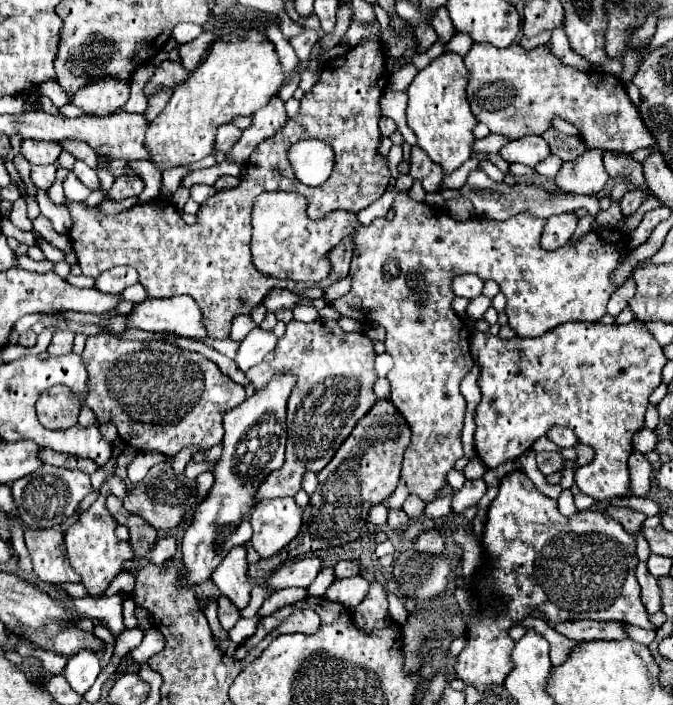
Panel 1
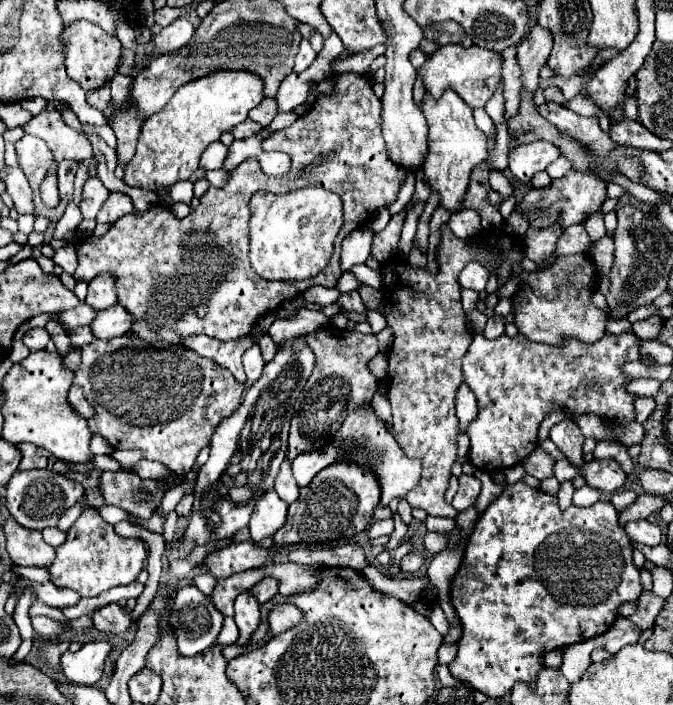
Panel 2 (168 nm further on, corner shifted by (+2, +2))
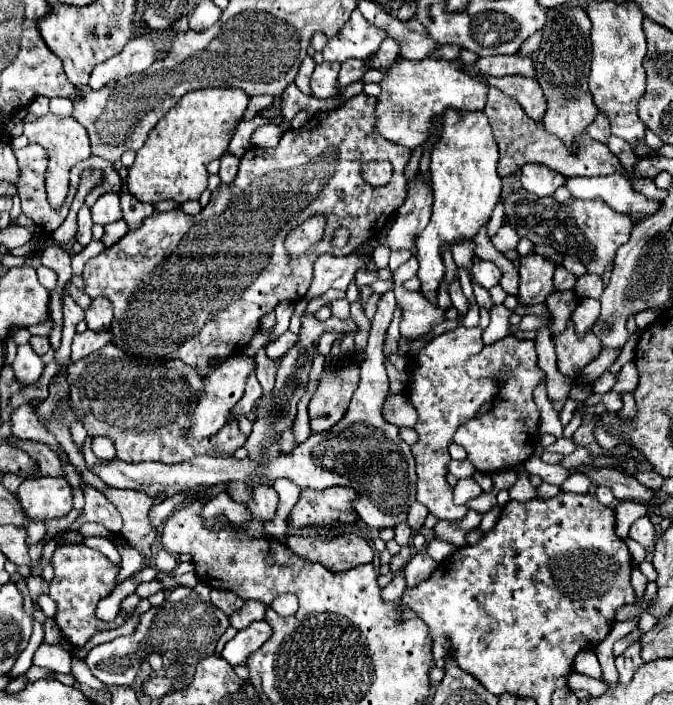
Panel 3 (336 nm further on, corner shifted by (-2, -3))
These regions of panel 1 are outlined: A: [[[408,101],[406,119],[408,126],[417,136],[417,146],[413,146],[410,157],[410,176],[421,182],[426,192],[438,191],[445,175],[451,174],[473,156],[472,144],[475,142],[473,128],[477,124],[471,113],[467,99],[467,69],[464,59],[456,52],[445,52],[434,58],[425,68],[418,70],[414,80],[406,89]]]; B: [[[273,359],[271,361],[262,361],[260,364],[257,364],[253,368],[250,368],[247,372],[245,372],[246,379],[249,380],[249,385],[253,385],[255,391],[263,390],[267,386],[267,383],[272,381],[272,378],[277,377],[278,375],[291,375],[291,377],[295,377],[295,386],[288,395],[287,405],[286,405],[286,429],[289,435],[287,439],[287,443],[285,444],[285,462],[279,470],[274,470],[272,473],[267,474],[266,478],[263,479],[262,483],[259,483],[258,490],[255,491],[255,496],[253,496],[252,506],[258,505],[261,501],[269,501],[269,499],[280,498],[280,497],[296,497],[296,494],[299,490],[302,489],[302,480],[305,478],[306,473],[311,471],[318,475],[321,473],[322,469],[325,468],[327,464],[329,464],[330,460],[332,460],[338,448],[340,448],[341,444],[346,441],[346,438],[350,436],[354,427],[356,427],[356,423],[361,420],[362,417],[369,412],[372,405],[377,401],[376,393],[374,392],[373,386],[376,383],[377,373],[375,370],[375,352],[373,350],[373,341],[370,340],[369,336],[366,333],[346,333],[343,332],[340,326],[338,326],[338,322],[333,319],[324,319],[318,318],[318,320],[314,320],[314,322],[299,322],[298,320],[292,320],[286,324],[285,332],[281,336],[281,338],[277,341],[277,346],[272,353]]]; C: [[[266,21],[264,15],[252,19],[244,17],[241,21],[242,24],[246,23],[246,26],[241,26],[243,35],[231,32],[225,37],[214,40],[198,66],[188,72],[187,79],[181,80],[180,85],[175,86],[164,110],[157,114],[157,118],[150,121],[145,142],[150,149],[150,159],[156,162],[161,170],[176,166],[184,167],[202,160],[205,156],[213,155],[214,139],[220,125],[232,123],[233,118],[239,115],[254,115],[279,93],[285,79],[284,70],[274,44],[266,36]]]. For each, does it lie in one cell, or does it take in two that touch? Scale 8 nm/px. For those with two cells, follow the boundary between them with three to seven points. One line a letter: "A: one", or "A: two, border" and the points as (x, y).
A: two, border (417, 144), (443, 169), (445, 174)
B: one
C: one

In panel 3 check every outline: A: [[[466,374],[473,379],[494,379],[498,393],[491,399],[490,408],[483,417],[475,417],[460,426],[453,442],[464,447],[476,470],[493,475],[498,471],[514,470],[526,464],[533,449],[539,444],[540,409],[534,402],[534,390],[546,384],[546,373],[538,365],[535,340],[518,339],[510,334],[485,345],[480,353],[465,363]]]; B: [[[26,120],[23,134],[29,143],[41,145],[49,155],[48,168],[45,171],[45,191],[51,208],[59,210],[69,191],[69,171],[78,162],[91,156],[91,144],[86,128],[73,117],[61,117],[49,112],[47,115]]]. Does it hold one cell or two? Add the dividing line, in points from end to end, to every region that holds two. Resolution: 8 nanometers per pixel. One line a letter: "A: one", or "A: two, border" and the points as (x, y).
A: one
B: one

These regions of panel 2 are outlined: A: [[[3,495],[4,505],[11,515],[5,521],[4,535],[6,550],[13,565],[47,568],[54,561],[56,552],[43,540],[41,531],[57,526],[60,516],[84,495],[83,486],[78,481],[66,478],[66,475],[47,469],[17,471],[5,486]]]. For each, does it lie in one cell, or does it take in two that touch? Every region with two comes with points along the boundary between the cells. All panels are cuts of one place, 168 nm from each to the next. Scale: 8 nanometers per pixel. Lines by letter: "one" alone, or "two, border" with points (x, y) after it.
A: two, border (11, 518), (24, 527), (40, 531)

